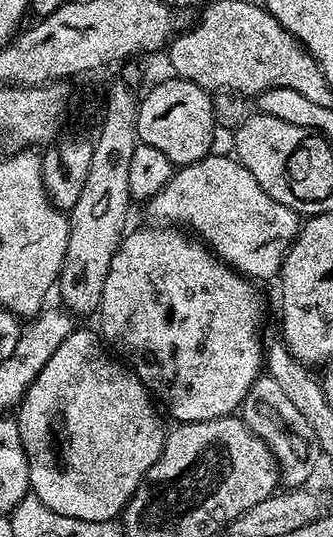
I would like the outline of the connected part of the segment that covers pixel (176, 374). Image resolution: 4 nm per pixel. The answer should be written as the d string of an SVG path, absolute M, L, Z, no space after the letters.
M148 225L142 230L130 229L115 252L103 284L100 337L124 359L150 395L169 409L171 417L177 418L173 420L206 422L230 417L240 407L251 384L263 374L261 325L265 314L261 309L265 302L257 291L258 283L237 273L184 229Z

